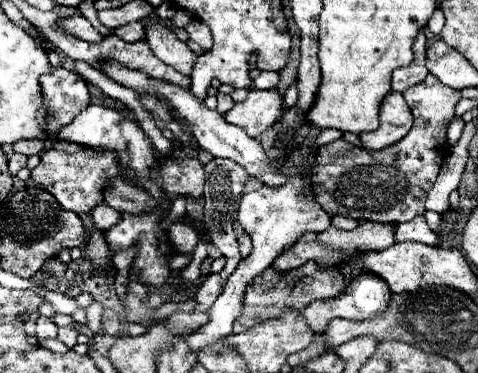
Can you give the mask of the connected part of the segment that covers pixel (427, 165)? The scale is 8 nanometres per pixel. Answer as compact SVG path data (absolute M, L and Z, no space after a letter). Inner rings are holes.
M432 74L422 84L404 92L404 100L412 110L414 126L396 144L384 150L366 150L348 144L344 138L334 140L318 150L312 168L314 198L330 216L344 214L356 220L374 222L408 222L416 214L424 214L424 200L434 186L446 152L446 122L454 116L460 92L446 88Z

